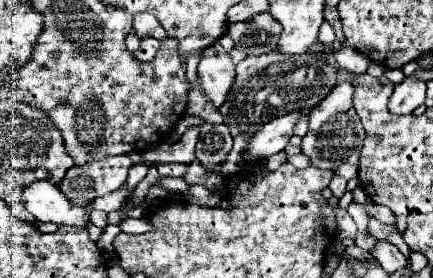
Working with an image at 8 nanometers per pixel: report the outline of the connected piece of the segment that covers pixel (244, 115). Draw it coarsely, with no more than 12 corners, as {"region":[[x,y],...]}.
{"region":[[247,57],[219,109],[235,141],[265,121],[313,109],[339,83],[331,57]]}

